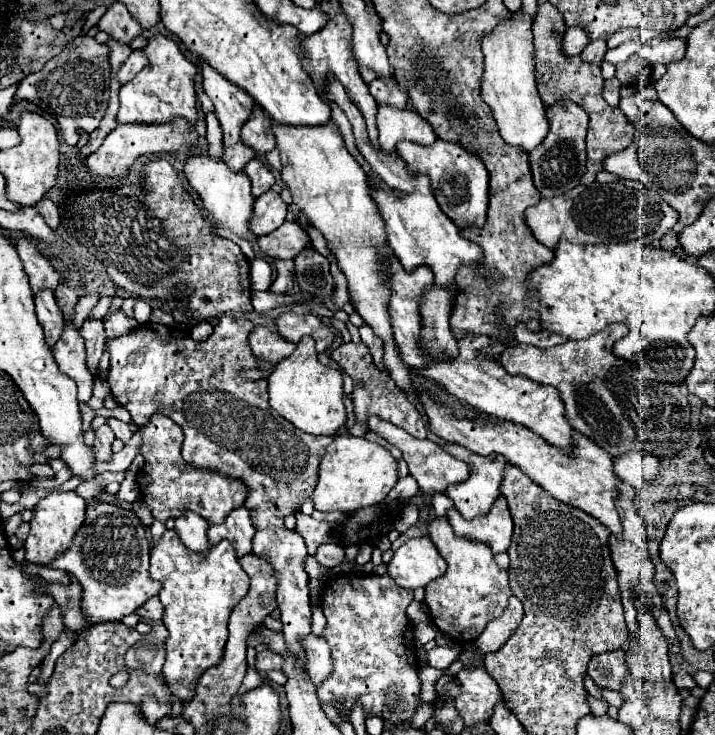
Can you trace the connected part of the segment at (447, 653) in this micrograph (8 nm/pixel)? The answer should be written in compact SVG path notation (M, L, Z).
M434 647L432 651L428 651L428 665L436 669L446 669L456 659L458 659L456 647Z

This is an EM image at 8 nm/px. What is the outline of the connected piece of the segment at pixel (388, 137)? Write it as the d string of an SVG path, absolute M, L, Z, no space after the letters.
M378 105L378 133L380 145L388 153L396 153L396 145L400 141L412 141L418 145L434 145L438 139L430 123L426 123L412 109L394 109L386 105Z

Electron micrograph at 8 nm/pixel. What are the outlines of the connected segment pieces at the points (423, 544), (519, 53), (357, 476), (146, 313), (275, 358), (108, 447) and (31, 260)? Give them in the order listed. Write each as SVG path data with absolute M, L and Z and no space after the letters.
M428 537L406 541L388 563L388 575L404 589L426 587L446 571L446 561Z
M522 11L512 13L510 19L498 23L498 27L482 39L484 53L484 77L482 77L482 97L492 107L494 119L498 123L502 139L510 147L522 147L526 153L534 151L548 133L546 107L536 91L534 81L534 61L532 61L532 19L522 15Z
M338 435L326 447L326 455L320 461L320 479L314 489L314 509L318 511L356 511L362 507L370 507L382 503L390 489L398 481L398 463L378 443L366 441L364 437L354 435Z
M142 297L136 299L136 305L134 305L134 319L136 319L138 323L148 323L148 321L150 321L150 313L152 313L150 305L148 305Z
M260 325L250 335L250 347L252 347L254 357L258 357L262 361L270 361L276 365L280 359L288 357L296 349L296 343L290 343L288 339L280 337L270 327Z
M102 425L96 429L96 439L94 439L94 457L96 461L110 461L112 459L112 441L114 441L114 433L108 425Z
M20 239L16 247L18 247L18 255L24 263L24 271L30 277L30 287L34 293L44 289L44 287L54 289L60 283L60 273L50 265L48 259L44 259L38 253L38 249L32 241Z

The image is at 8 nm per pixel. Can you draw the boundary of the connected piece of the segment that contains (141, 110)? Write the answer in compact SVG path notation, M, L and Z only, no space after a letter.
M156 33L148 39L142 53L148 57L148 65L124 87L120 87L120 111L118 123L166 123L172 117L180 115L188 121L196 121L196 93L194 93L194 75L198 71L196 63L190 61L180 45L162 33Z

